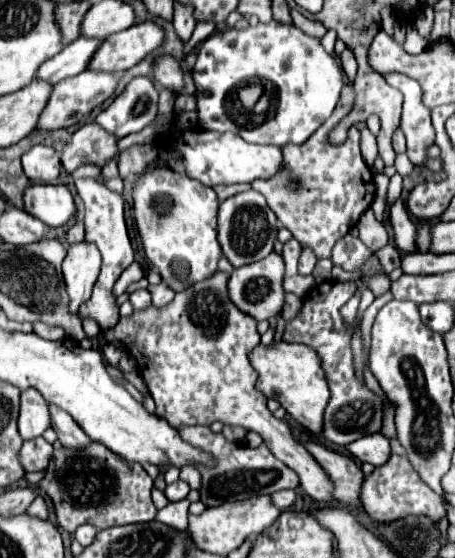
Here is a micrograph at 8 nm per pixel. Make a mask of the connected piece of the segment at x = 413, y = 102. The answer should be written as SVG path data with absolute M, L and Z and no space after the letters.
M387 72L383 78L403 92L403 116L401 116L401 130L407 138L407 156L409 160L419 166L425 160L425 148L433 144L435 132L431 126L429 108L423 104L423 92L417 80L405 78L399 72Z

